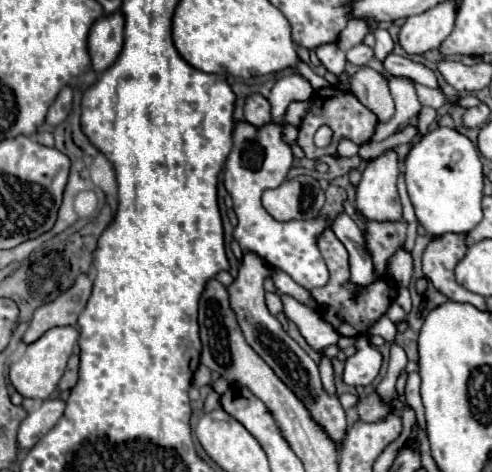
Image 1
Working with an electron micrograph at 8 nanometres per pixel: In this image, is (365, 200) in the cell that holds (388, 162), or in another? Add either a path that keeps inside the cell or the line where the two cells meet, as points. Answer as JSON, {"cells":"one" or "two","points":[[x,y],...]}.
{"cells":"one","points":[[377,179]]}

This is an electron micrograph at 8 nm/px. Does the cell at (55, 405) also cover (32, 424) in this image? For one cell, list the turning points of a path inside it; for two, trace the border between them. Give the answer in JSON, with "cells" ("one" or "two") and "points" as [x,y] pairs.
{"cells":"one","points":[[43,411]]}

